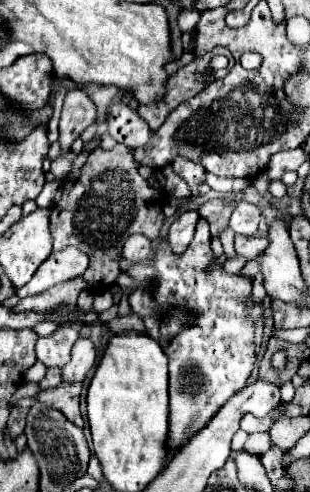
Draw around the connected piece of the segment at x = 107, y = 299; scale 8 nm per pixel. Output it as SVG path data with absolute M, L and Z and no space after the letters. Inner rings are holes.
M103 290L103 292L97 292L95 294L95 302L93 302L93 310L95 312L103 312L111 308L111 292L109 290Z

